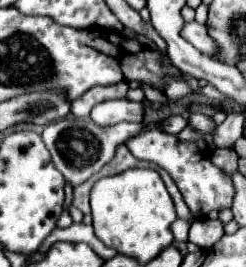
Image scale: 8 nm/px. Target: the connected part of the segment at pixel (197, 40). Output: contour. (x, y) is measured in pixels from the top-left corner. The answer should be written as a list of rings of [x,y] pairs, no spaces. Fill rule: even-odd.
[[[188,21],[188,23],[184,23],[184,27],[182,27],[182,37],[188,41],[188,43],[192,43],[198,51],[202,51],[204,55],[208,55],[208,57],[214,57],[216,55],[216,43],[212,41],[212,37],[206,33],[206,27],[204,25],[200,25],[198,21]]]

